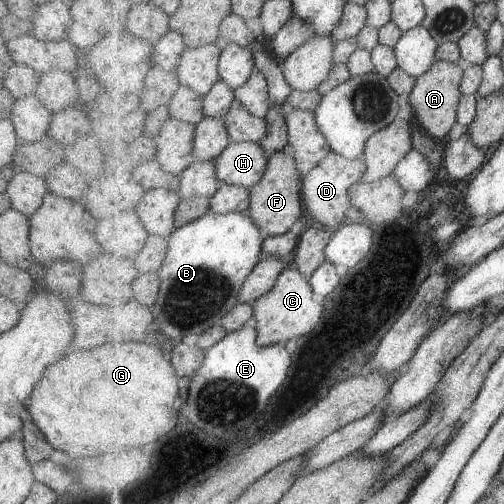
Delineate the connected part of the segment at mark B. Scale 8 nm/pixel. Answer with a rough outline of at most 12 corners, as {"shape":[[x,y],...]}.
{"shape":[[224,183],[169,240],[159,328],[221,325],[264,256],[251,190]]}

